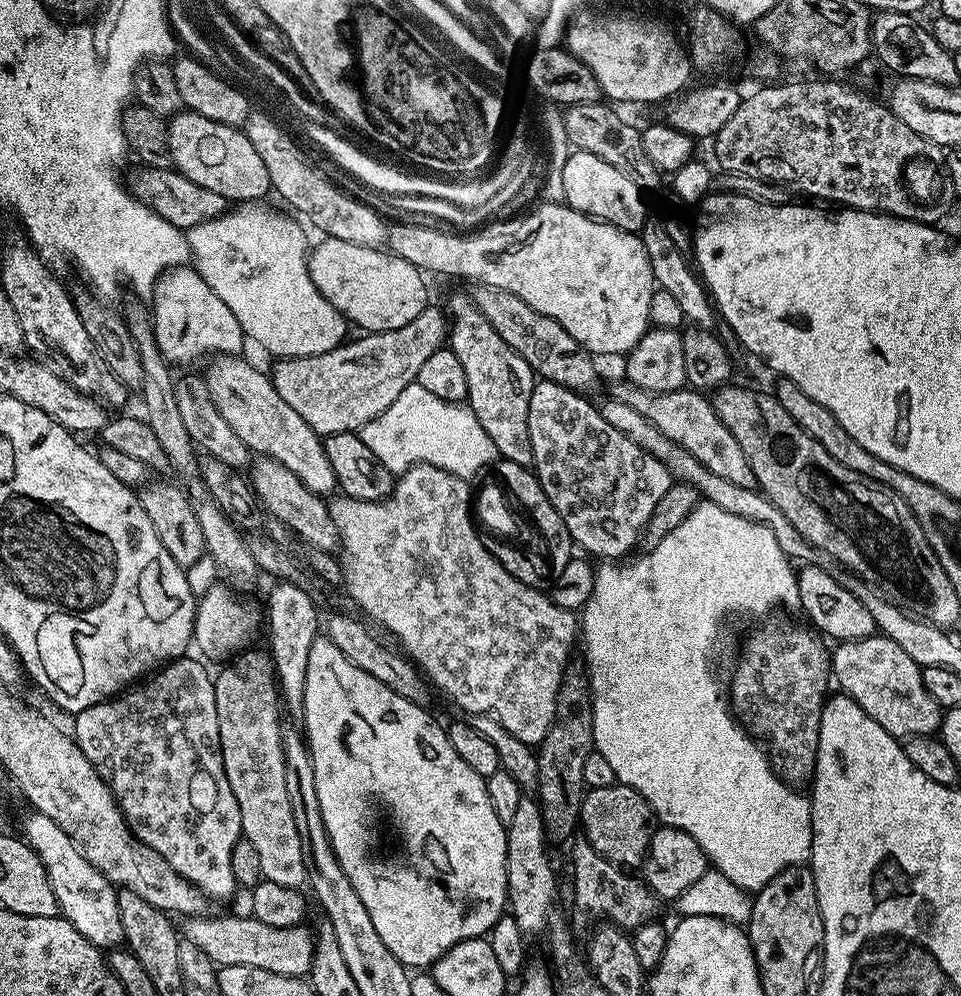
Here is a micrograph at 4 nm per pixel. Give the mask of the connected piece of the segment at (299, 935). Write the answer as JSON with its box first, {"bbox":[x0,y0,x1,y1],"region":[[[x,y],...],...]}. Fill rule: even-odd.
{"bbox":[182,914,316,977],"region":[[[201,914],[185,919],[182,924],[183,939],[194,942],[198,950],[206,950],[206,954],[217,966],[258,966],[258,970],[270,970],[270,974],[282,974],[283,976],[307,977],[312,970],[314,962],[314,950],[316,942],[311,931],[307,927],[279,928],[278,926],[266,926],[266,922],[258,922],[251,915],[245,916],[212,916],[213,914]]]}

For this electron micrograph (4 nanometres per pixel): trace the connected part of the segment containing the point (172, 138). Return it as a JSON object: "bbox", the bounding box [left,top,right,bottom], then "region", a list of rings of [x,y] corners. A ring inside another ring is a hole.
{"bbox":[168,110,272,202],"region":[[[181,110],[168,120],[168,141],[170,142],[170,154],[172,155],[172,163],[174,165],[175,171],[181,172],[182,175],[184,175],[186,178],[190,178],[190,182],[198,182],[198,186],[206,186],[206,190],[214,190],[214,194],[222,194],[222,198],[226,198],[229,202],[260,202],[265,199],[263,197],[264,195],[269,195],[270,189],[272,187],[272,183],[270,182],[270,174],[266,174],[266,166],[262,163],[262,157],[258,155],[258,150],[254,150],[254,145],[250,143],[250,138],[239,127],[230,124],[223,124],[222,122],[214,122],[210,118],[202,118],[202,114],[198,114],[197,112]]]}

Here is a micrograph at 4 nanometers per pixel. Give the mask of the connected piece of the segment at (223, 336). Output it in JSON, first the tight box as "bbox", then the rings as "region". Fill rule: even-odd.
{"bbox":[150,267,246,369],"region":[[[195,267],[169,268],[156,280],[156,285],[150,293],[151,300],[152,329],[160,353],[169,365],[177,369],[188,368],[199,360],[207,361],[217,354],[235,356],[243,353],[246,337],[242,326],[234,318],[230,307],[218,298]]]}

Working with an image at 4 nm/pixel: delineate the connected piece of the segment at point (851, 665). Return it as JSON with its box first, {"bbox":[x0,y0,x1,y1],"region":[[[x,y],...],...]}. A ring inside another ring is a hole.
{"bbox":[831,634,942,738],"region":[[[873,634],[861,640],[846,640],[831,649],[831,675],[840,683],[839,691],[854,698],[862,710],[882,730],[897,738],[930,736],[940,731],[942,709],[939,702],[930,698],[922,682],[920,665],[890,638]]]}

